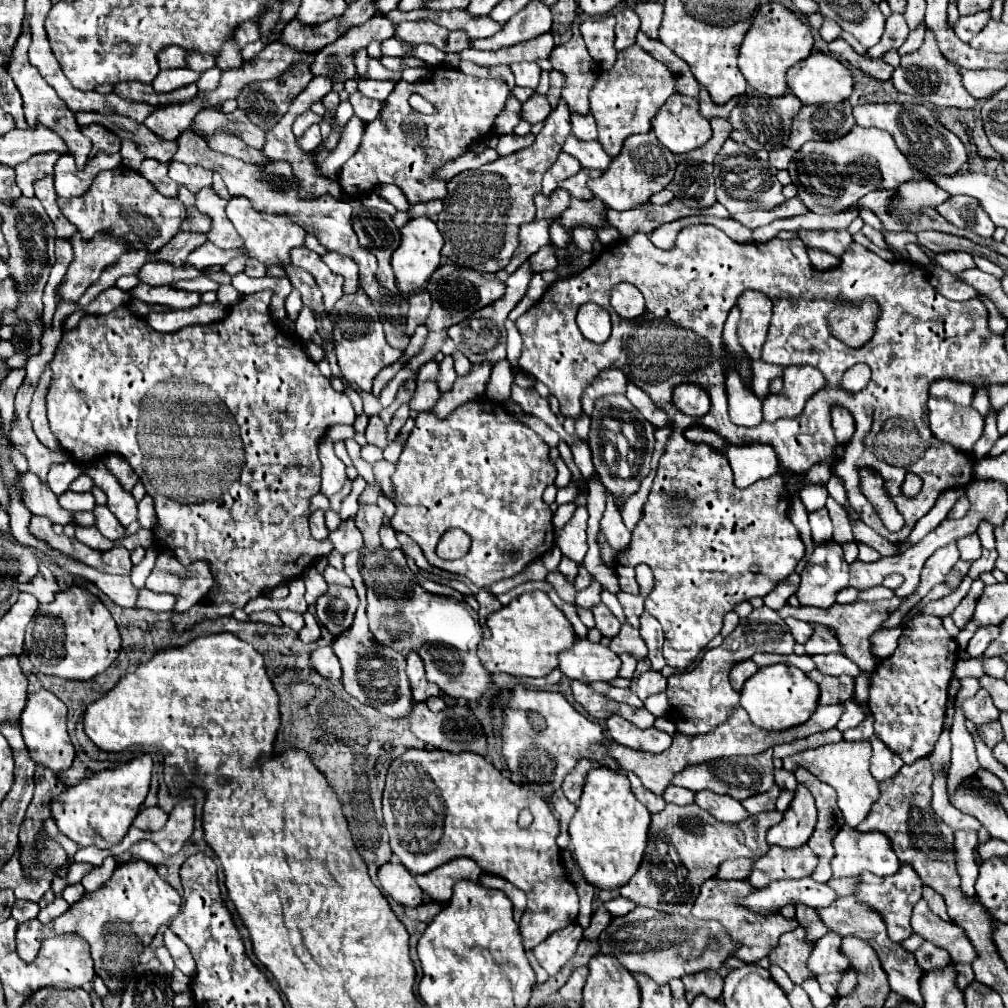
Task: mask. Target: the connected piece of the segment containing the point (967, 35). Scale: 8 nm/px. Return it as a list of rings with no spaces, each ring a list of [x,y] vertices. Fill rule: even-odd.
[[[989,11],[973,13],[973,15],[967,15],[967,17],[959,17],[959,21],[953,25],[953,31],[957,33],[959,39],[969,43],[973,39],[973,35],[987,25],[987,21],[989,21]]]

